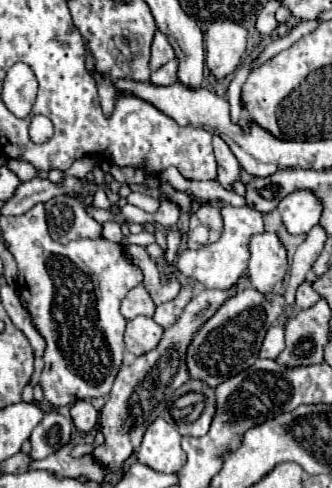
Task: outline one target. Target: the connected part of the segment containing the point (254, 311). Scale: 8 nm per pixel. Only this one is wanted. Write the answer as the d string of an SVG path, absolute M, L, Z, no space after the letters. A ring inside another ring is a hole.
M253 286L241 290L229 298L217 314L201 326L187 350L187 368L191 378L199 378L209 386L217 386L223 380L247 370L257 358L263 338L269 326L285 316L285 298L277 292L259 294Z

